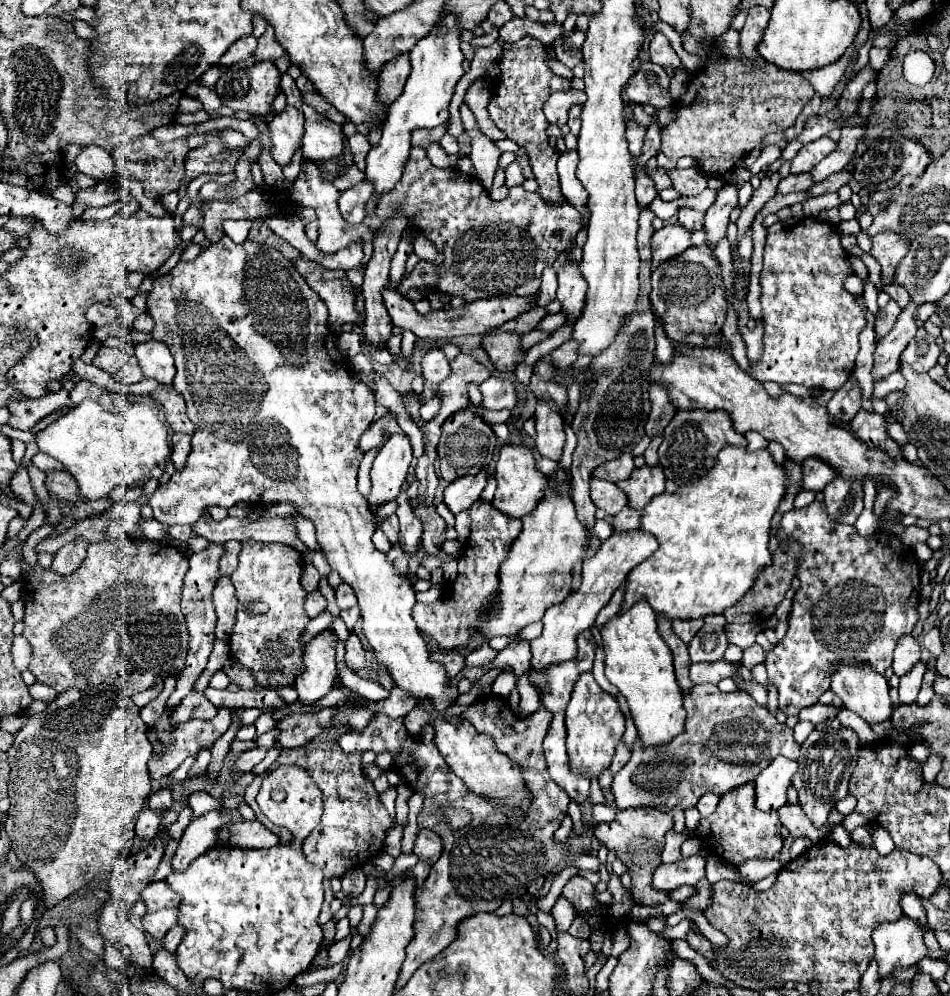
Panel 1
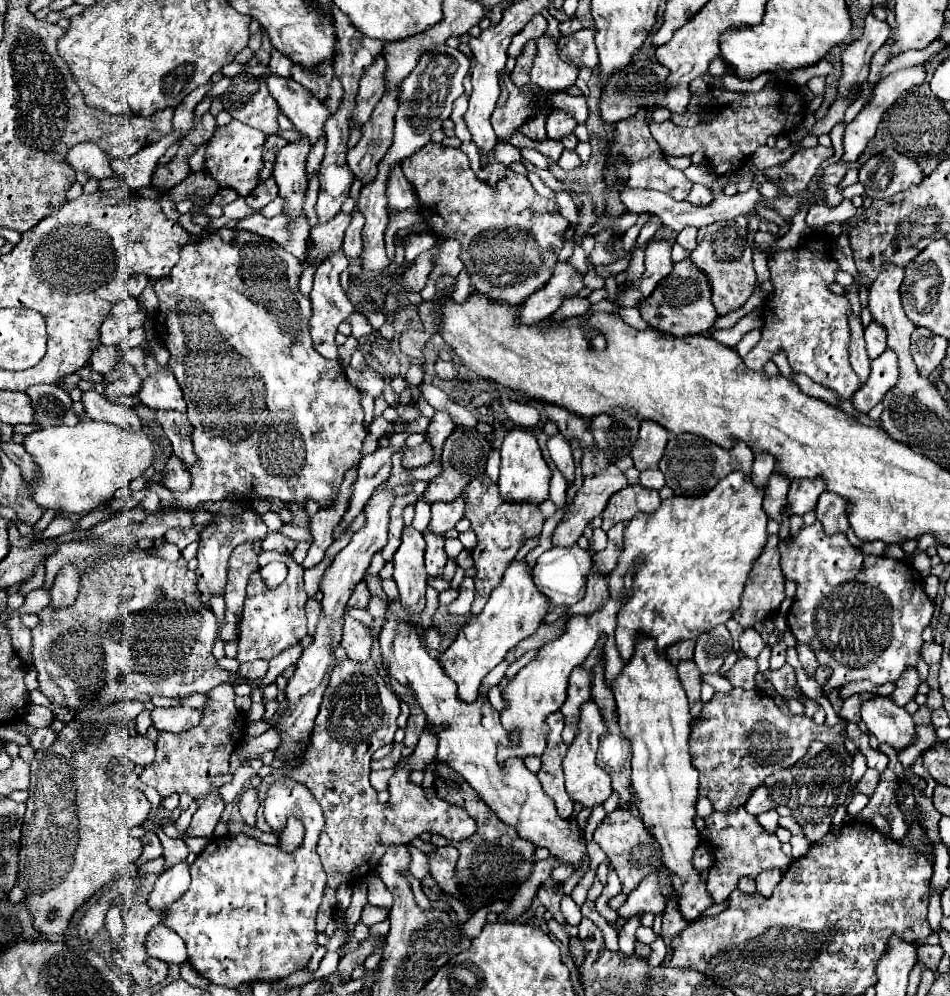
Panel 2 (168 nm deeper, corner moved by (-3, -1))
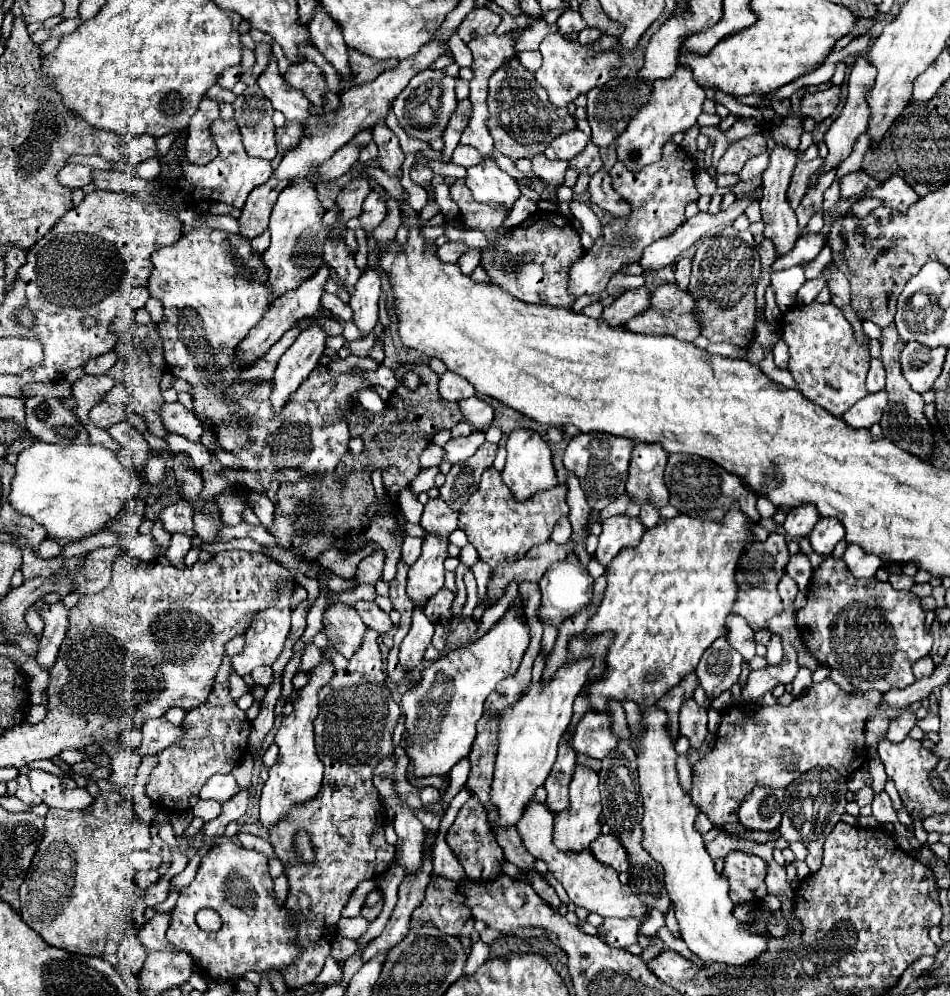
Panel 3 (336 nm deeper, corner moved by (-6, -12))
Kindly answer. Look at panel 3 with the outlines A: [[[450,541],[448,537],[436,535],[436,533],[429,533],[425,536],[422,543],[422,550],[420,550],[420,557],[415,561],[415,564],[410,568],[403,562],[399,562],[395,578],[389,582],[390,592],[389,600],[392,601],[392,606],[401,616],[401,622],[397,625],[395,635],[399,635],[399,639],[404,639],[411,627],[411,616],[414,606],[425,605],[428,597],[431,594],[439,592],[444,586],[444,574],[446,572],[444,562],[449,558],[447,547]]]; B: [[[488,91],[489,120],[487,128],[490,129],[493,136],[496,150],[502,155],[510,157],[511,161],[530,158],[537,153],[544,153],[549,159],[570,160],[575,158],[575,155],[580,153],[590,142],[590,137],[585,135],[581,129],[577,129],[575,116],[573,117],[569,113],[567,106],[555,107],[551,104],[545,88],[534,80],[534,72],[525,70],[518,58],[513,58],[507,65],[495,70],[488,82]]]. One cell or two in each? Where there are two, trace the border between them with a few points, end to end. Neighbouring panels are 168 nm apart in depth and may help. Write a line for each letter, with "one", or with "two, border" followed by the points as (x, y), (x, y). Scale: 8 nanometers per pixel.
A: two, border (408, 568), (405, 590), (414, 605)
B: two, border (576, 128), (559, 133), (543, 149), (544, 152)

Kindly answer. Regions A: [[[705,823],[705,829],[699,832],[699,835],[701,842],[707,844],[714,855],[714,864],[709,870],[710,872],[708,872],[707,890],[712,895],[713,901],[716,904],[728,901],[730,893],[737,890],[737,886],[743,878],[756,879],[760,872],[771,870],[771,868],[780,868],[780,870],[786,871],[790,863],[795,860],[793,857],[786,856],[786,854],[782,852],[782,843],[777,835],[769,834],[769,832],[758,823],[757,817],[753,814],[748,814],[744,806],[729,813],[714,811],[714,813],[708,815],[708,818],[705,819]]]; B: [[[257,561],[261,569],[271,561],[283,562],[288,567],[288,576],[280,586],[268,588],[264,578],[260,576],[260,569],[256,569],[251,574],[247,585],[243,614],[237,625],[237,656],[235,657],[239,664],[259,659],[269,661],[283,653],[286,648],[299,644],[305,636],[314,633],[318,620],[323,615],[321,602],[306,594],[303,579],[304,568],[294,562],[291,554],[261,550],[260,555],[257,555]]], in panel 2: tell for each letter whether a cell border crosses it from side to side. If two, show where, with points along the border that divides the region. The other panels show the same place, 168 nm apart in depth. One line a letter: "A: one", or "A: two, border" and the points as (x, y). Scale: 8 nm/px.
A: one
B: two, border (309, 597), (304, 604), (306, 631), (308, 633)

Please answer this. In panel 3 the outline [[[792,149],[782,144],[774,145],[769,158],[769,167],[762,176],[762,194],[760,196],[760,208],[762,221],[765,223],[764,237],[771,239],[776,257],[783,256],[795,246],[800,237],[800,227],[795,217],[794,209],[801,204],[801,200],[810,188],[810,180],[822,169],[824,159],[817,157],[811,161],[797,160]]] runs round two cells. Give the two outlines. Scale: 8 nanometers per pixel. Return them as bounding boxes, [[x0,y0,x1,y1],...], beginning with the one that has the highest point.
[[760,144,800,257],[787,157,824,209]]

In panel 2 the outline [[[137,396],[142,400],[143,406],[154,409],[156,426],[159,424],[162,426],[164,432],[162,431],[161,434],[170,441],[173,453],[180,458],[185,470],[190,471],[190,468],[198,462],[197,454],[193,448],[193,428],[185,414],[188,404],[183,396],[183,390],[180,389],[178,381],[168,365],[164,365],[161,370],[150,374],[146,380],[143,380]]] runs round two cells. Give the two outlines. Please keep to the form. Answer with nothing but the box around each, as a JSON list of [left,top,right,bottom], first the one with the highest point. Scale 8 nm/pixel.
[[139,365,188,413],[155,410,198,471]]

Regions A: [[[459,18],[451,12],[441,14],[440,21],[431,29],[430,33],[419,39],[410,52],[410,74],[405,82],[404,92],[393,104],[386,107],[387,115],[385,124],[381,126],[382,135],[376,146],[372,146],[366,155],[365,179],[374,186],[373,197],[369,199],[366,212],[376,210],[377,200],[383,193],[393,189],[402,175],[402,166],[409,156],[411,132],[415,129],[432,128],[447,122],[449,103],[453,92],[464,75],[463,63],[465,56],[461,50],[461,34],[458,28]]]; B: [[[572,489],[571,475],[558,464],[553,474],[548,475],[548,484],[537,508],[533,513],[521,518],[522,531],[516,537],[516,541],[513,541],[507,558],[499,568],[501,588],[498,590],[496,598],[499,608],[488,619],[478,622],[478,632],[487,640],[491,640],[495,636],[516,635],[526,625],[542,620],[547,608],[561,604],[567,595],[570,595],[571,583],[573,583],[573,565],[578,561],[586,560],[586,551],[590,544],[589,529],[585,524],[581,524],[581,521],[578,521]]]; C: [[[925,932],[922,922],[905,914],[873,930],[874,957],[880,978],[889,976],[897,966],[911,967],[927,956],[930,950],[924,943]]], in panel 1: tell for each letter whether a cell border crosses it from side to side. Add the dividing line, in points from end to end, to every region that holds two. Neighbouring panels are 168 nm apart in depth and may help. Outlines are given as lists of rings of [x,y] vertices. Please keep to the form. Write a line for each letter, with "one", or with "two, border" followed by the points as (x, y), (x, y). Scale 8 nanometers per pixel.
A: one
B: one
C: one

